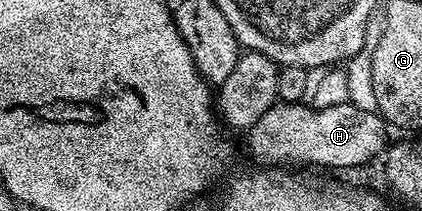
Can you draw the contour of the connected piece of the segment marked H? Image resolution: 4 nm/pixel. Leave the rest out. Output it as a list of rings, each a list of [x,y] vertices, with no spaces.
[[[302,103],[272,105],[267,115],[248,129],[249,145],[265,167],[285,167],[288,161],[297,165],[326,165],[329,169],[353,169],[356,165],[365,165],[386,152],[387,125],[381,114],[372,108],[353,104],[323,109]]]

